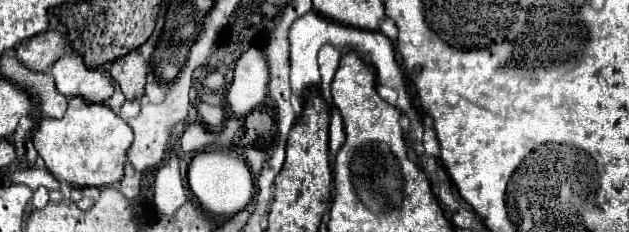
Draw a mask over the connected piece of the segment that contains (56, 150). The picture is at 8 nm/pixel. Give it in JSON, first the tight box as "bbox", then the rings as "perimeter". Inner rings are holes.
{"bbox":[34,97,132,187],"perimeter":[[[72,97],[68,101],[66,115],[62,119],[44,119],[34,131],[34,147],[44,159],[46,169],[58,179],[72,187],[108,187],[120,183],[124,177],[126,151],[132,145],[132,129],[106,105],[88,105],[82,97]]]}

